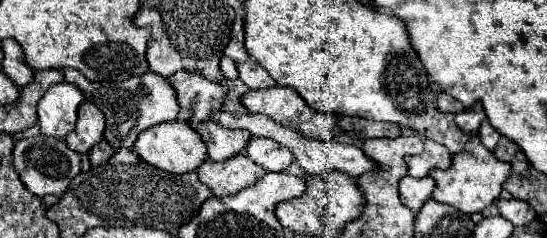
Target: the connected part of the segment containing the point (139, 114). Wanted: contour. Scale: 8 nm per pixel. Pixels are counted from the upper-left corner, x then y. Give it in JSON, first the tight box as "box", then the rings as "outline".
{"box":[62,68,178,150],"outline":[[[64,68],[62,74],[68,82],[76,84],[84,94],[92,94],[90,100],[104,110],[104,116],[106,116],[104,138],[112,146],[118,140],[118,146],[132,150],[134,142],[142,130],[150,128],[154,124],[160,124],[160,122],[172,122],[178,114],[176,94],[172,94],[172,86],[168,86],[166,78],[162,78],[154,72],[146,72],[142,76],[132,76],[124,82],[114,82],[114,84],[90,82],[88,78],[84,78],[84,74],[80,74],[78,70],[72,70],[72,68]]]}

